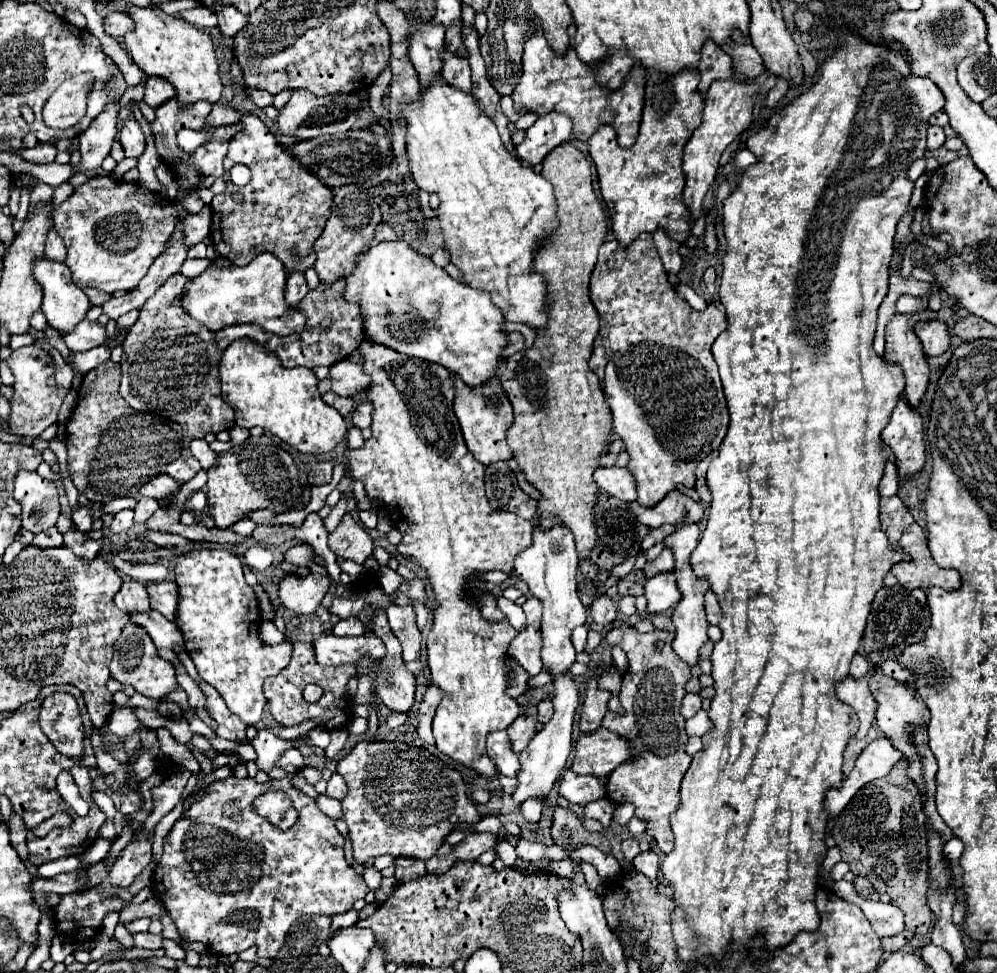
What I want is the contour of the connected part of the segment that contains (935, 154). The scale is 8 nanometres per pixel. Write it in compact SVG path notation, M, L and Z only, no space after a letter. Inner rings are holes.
M938 148L938 150L926 150L926 158L936 158L938 164L946 166L948 162L952 162L954 158L958 158L958 152L950 152L948 148Z

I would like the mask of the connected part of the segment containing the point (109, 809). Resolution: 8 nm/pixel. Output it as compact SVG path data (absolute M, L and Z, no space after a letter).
M92 790L92 802L112 820L114 814L116 814L116 808L114 808L114 802L110 800L110 796L106 792L100 792L100 790Z

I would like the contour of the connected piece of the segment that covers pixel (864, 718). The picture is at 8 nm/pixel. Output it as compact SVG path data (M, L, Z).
M870 668L870 674L860 678L860 680L854 680L852 676L846 678L846 682L842 682L838 686L838 698L840 702L848 704L854 708L854 712L858 714L860 718L860 730L856 734L858 740L864 740L868 730L874 726L874 716L876 716L876 700L872 698L872 692L868 690L868 682L870 682L870 676L872 676L872 668Z

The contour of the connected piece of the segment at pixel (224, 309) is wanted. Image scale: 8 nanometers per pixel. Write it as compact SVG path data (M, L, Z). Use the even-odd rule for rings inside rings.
M258 254L246 266L216 266L210 264L202 274L192 278L182 292L182 308L208 330L222 330L232 324L258 324L264 330L288 336L304 328L304 314L290 310L284 302L286 288L286 270L270 254Z

